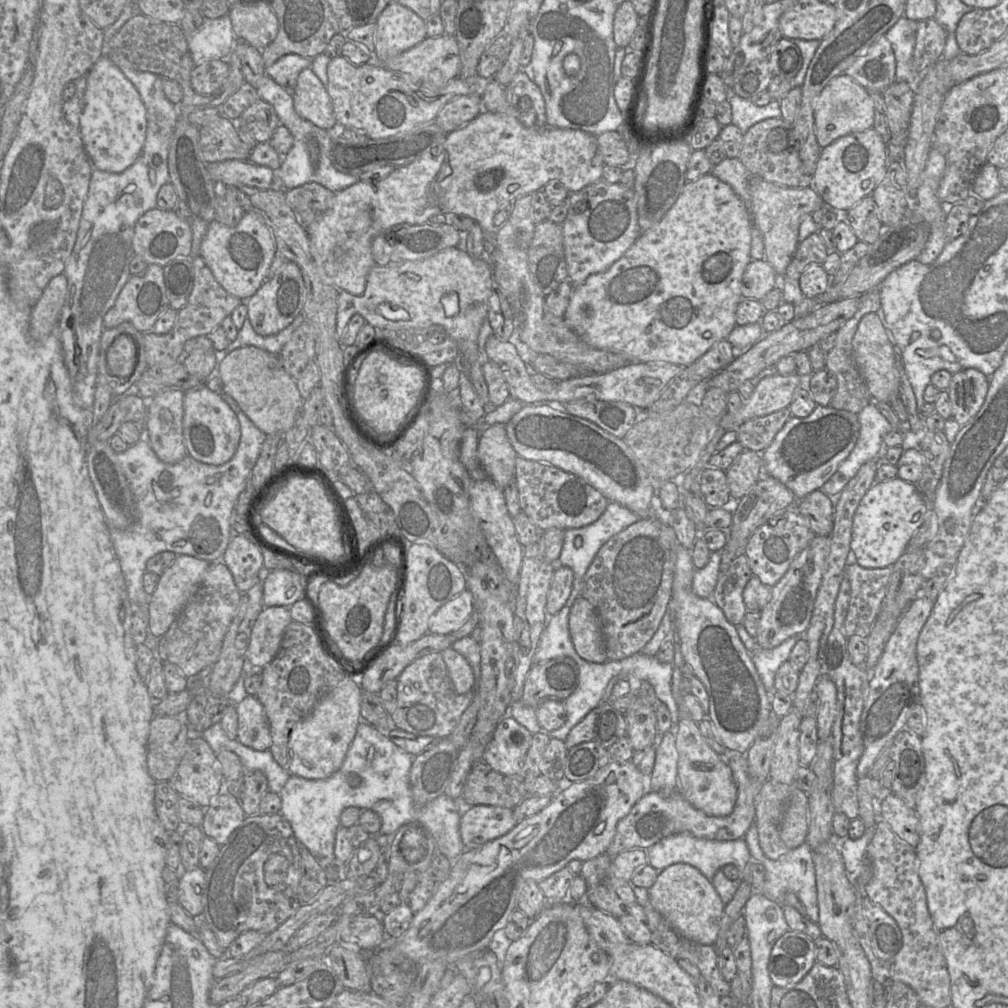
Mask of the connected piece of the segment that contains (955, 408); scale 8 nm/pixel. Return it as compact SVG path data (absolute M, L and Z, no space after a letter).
M969 368L952 374L947 389L951 401L951 418L964 426L980 410L989 388L990 377Z

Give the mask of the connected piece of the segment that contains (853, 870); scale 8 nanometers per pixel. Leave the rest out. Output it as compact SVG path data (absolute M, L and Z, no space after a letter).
M876 827L866 828L863 836L858 839L848 838L840 840L840 851L847 874L854 882L862 873L862 866L866 863L867 846L875 834Z

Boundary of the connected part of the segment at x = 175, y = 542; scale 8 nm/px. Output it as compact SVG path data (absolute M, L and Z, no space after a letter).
M216 374L212 375L207 381L206 381L206 387L208 387L210 390L213 392L219 394L223 400L230 406L230 408L233 410L233 412L237 415L238 421L240 423L240 442L238 445L238 448L234 454L234 456L226 463L222 465L209 465L209 464L204 464L202 462L199 462L192 458L189 454L187 454L181 461L175 463L175 464L168 464L163 462L158 458L158 456L155 454L153 451L148 439L147 439L147 430L145 429L145 422L144 422L144 428L142 426L142 432L143 432L143 437L139 439L135 444L129 446L124 452L118 453L117 459L119 461L119 464L122 468L123 473L125 474L130 489L132 491L134 501L136 504L136 509L137 509L137 521L128 527L127 529L124 530L118 530L118 529L110 529L110 536L111 540L113 543L113 547L115 549L115 553L117 555L117 558L120 563L121 571L125 580L125 586L128 594L129 601L132 606L132 616L134 612L144 612L144 617L148 619L148 627L147 627L147 635L146 635L146 640L144 644L148 646L153 652L154 652L154 658L156 655L158 655L158 640L159 638L155 637L149 630L149 604L150 604L150 596L144 591L143 587L143 576L145 574L146 570L146 562L153 557L154 555L163 552L163 551L171 551L177 555L190 555L193 557L196 557L198 559L202 559L208 562L216 562L216 561L222 561L223 554L230 542L231 534L230 534L230 526L229 526L229 519L232 513L232 510L234 508L234 505L240 495L240 493L246 489L250 483L251 483L251 474L252 470L256 464L256 461L260 455L262 444L266 439L266 434L262 432L255 424L249 419L249 417L241 410L239 407L238 403L235 401L235 399L225 393L223 391L223 386L221 379L219 376Z

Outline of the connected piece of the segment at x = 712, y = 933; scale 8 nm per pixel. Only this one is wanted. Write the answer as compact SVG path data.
M676 863L662 870L649 889L649 900L657 912L683 938L701 945L714 945L726 904L697 868Z

